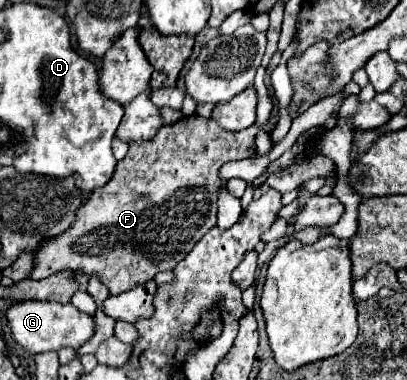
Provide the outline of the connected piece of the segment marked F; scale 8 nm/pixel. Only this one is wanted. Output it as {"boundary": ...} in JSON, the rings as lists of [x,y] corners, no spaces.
{"boundary":[[[192,115],[174,125],[164,125],[150,141],[132,143],[126,157],[118,161],[112,179],[98,187],[90,195],[88,203],[80,207],[74,227],[64,235],[40,245],[40,249],[34,253],[34,269],[30,279],[46,279],[62,269],[72,269],[76,273],[98,275],[108,287],[110,295],[120,295],[154,279],[154,275],[160,271],[174,269],[174,263],[182,261],[182,257],[186,257],[186,253],[190,253],[190,249],[202,239],[202,235],[216,225],[218,191],[226,185],[218,175],[220,167],[228,161],[250,157],[256,149],[254,139],[258,129],[272,133],[276,125],[278,123],[272,121],[266,121],[264,125],[254,123],[248,129],[232,133],[220,129],[220,125],[212,119]]]}

